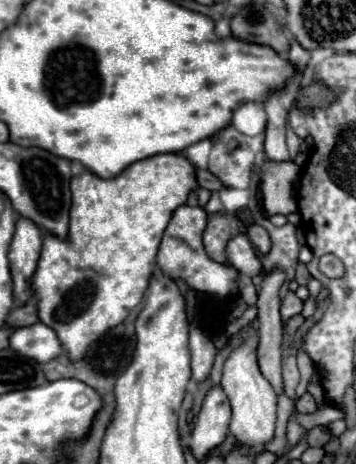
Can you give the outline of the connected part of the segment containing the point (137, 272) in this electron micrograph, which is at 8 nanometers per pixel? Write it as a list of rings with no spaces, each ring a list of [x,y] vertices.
[[[164,153],[130,165],[114,179],[102,179],[92,171],[72,177],[72,209],[68,241],[54,235],[44,237],[40,263],[34,275],[34,295],[38,301],[40,321],[56,329],[64,351],[72,359],[84,357],[88,345],[124,321],[134,311],[148,289],[150,277],[156,269],[156,253],[162,233],[172,219],[172,213],[188,201],[188,195],[198,189],[196,165],[182,153]]]

